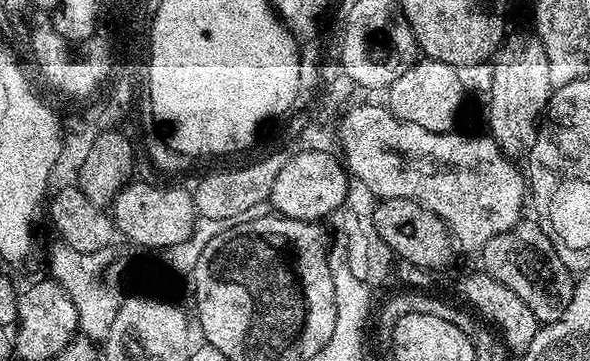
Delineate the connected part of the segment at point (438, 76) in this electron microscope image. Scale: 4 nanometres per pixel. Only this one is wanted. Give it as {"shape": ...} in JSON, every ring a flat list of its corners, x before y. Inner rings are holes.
{"shape":[[421,57,406,72,402,72,402,76,398,76,398,80,394,80,392,86,387,87,386,105,389,112,398,120,409,122,410,124,418,124,422,128,426,128,430,132,438,132,439,134,447,134,455,131,456,117,460,114,460,105,464,102,464,82,460,79,461,71,450,64,442,64,433,58]]}

